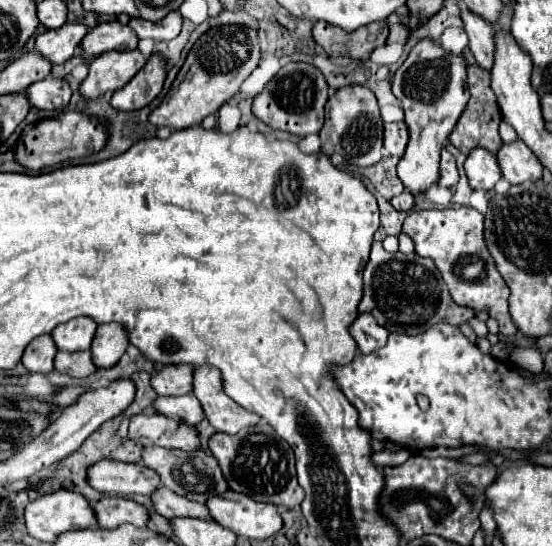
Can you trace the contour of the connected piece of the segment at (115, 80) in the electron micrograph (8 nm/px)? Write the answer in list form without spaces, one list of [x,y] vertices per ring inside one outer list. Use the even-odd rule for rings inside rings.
[[[105,51],[89,63],[89,75],[81,83],[81,95],[85,99],[97,99],[107,91],[125,87],[133,75],[147,63],[147,57],[135,51]]]

